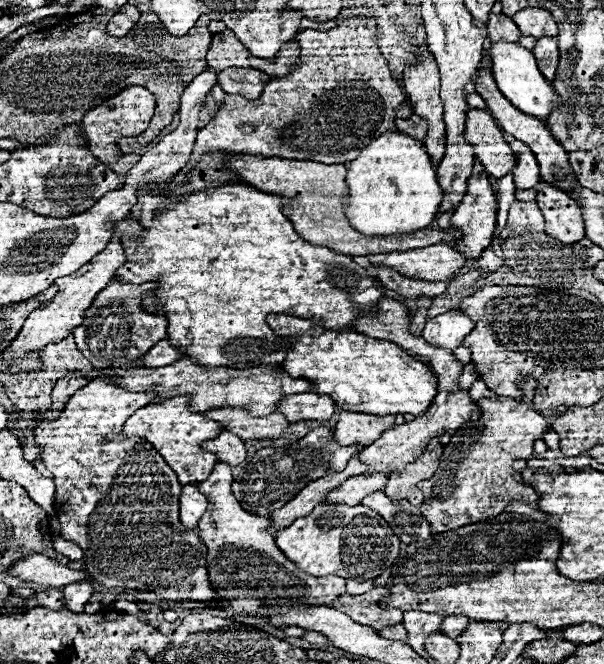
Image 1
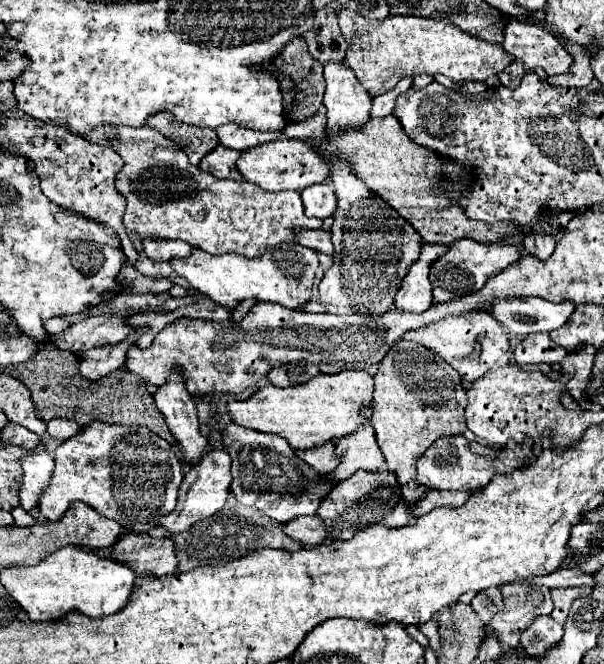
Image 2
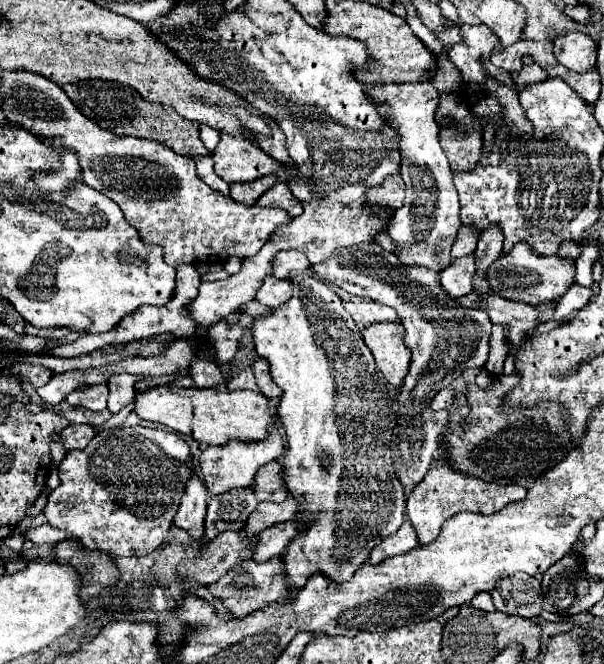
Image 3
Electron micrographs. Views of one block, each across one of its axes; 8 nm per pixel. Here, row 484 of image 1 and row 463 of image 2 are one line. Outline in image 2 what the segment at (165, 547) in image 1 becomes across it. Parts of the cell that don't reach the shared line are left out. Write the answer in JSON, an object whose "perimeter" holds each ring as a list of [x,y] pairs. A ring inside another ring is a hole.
{"perimeter":[[[92,422],[88,428],[80,430],[76,436],[62,442],[56,448],[54,460],[56,460],[54,476],[40,500],[40,512],[46,516],[46,520],[56,522],[74,502],[84,502],[102,516],[116,520],[126,532],[134,534],[148,534],[152,528],[158,526],[160,516],[172,512],[172,508],[176,506],[178,486],[184,476],[182,464],[176,458],[172,444],[168,444],[164,438],[156,436],[146,428],[136,428],[132,432],[132,428],[128,426],[104,424],[104,422]]]}

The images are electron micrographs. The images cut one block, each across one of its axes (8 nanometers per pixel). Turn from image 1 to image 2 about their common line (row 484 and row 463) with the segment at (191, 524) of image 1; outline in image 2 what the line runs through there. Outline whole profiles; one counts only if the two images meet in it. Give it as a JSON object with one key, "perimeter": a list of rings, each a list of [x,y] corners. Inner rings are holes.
{"perimeter":[[[172,370],[168,384],[158,388],[154,400],[168,424],[170,434],[174,436],[178,448],[184,454],[186,466],[194,466],[196,462],[200,462],[208,440],[198,430],[194,398],[186,392],[182,374],[178,370]]]}

